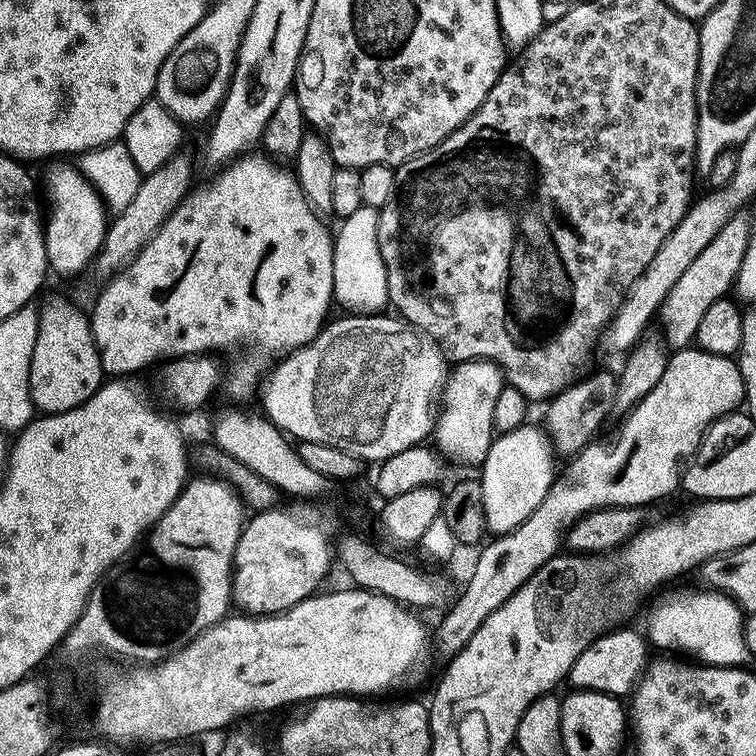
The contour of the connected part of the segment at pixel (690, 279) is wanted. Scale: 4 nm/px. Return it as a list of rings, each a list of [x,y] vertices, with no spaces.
[[[741,210],[728,219],[726,226],[722,226],[718,234],[714,234],[710,246],[706,246],[706,250],[702,250],[702,254],[698,254],[698,258],[694,258],[690,266],[686,266],[682,278],[674,282],[670,294],[666,294],[661,302],[658,320],[664,323],[662,336],[673,349],[689,347],[696,339],[698,322],[702,322],[706,310],[710,310],[714,302],[725,299],[733,291],[736,275],[742,266],[742,260],[746,258],[750,234],[754,230],[754,224],[746,213],[747,211]]]

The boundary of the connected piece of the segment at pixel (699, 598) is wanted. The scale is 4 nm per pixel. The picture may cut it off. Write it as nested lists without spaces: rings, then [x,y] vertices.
[[[708,586],[702,588],[676,588],[668,592],[652,608],[648,616],[648,632],[646,636],[653,645],[660,648],[673,648],[673,653],[689,652],[693,661],[711,664],[714,668],[734,668],[747,665],[750,659],[748,647],[744,642],[745,613],[739,604],[725,592],[715,591]]]

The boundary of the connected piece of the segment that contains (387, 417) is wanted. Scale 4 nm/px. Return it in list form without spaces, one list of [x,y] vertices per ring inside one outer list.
[[[344,314],[341,320],[325,323],[320,332],[312,339],[311,344],[295,351],[287,353],[279,361],[280,365],[268,376],[268,381],[263,381],[262,391],[259,393],[260,400],[264,403],[263,415],[274,427],[287,434],[293,441],[312,441],[324,443],[326,446],[337,447],[346,454],[354,455],[363,462],[376,460],[383,462],[389,460],[394,454],[402,454],[402,450],[415,448],[423,445],[424,440],[433,435],[434,425],[438,415],[438,405],[442,400],[445,383],[450,375],[450,364],[446,359],[444,351],[436,343],[425,336],[423,332],[416,331],[406,320],[397,318],[395,315],[384,316],[385,314]]]

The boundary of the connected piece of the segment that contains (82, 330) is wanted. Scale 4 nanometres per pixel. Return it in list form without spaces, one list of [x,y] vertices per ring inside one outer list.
[[[56,296],[45,302],[44,309],[39,309],[38,319],[40,325],[30,358],[32,403],[44,414],[74,410],[99,390],[106,376],[98,358],[89,317],[71,299]]]

